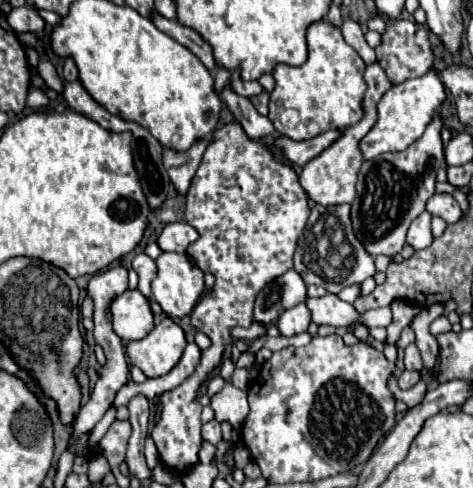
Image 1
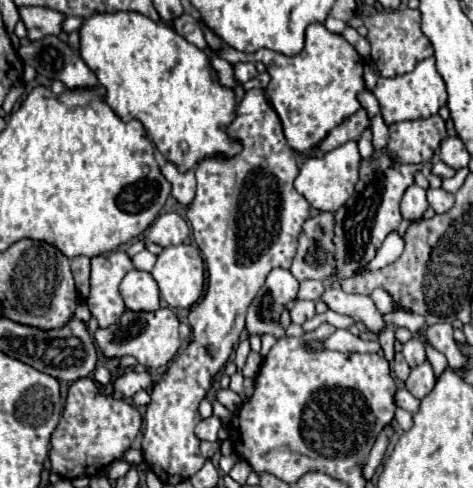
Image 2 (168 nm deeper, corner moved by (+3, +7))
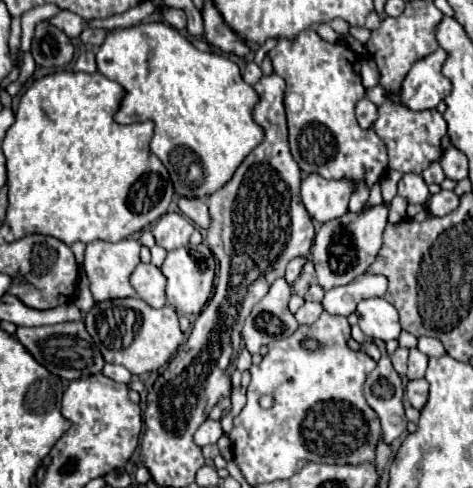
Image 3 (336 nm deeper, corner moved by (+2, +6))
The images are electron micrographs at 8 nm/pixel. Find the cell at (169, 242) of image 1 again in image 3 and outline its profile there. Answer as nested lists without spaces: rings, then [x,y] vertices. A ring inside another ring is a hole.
[[[166,213],[156,223],[152,223],[150,229],[156,237],[156,243],[166,251],[172,251],[188,245],[194,225],[180,213]]]

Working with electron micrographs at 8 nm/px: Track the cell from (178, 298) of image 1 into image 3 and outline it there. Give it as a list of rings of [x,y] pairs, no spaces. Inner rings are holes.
[[[188,243],[180,249],[170,251],[166,261],[162,263],[162,273],[168,279],[168,287],[166,287],[168,303],[182,315],[198,315],[210,299],[214,277],[216,277],[216,261],[214,261],[214,255],[208,249],[208,245],[206,243],[200,243],[200,245]]]

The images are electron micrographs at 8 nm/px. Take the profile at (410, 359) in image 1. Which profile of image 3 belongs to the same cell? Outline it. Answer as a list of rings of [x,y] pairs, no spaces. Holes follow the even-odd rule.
[[[410,349],[410,359],[408,359],[408,379],[422,379],[428,367],[428,357],[420,353],[418,349]]]

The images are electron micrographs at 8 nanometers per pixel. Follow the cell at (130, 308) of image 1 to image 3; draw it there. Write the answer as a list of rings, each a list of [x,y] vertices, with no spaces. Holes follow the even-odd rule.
[[[140,263],[130,277],[130,283],[136,289],[138,297],[144,299],[148,305],[152,305],[152,307],[166,305],[166,295],[164,295],[166,277],[160,271],[160,267],[156,267],[152,263]]]

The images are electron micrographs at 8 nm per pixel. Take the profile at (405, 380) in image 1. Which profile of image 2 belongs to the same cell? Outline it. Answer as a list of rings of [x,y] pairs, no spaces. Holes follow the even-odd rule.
[[[401,352],[395,354],[395,360],[393,360],[393,372],[395,372],[395,376],[397,376],[401,382],[405,382],[407,376],[409,376],[409,364],[405,362],[405,358],[403,358]]]

